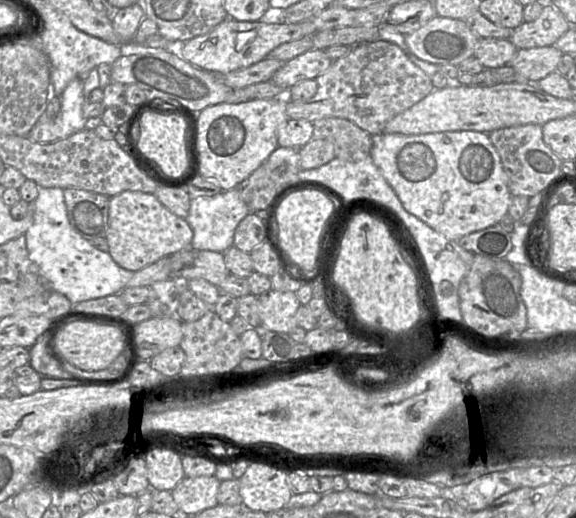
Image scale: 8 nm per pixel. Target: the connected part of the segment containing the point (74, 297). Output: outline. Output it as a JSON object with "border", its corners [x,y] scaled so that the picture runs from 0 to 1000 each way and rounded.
{"border":[[[68,363],[57,392],[59,423],[42,452],[50,498],[71,521],[90,554],[113,569],[123,585],[207,568],[222,552],[234,525],[207,514],[189,486],[163,477],[122,434],[109,365]]]}

